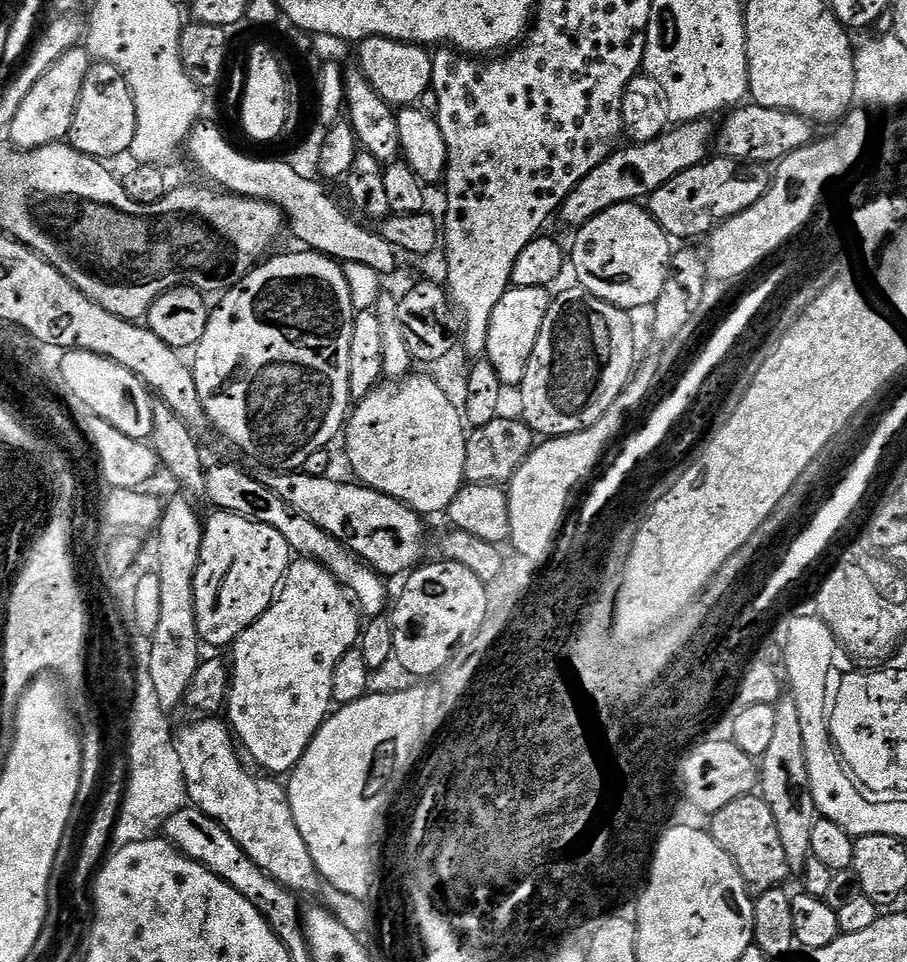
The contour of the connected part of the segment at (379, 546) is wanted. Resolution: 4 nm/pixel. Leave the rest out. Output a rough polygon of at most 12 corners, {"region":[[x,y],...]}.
{"region":[[359,482],[265,486],[381,577],[425,559],[421,513]]}

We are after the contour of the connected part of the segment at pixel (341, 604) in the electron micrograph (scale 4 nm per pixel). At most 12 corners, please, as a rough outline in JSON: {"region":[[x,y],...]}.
{"region":[[311,558],[230,645],[226,723],[288,774],[362,616]]}

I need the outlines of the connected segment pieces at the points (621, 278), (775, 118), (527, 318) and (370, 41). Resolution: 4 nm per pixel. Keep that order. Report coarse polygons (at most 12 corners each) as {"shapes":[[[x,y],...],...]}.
{"shapes":[[[643,203],[575,229],[579,287],[653,307],[674,244]],[[755,102],[721,123],[725,159],[774,164],[813,139],[811,123]],[[509,287],[484,352],[501,385],[522,382],[549,289]],[[371,36],[359,71],[393,109],[432,87],[433,53]]]}

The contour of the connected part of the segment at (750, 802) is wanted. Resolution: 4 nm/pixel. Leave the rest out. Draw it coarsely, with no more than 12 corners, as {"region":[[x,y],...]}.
{"region":[[759,794],[711,813],[714,842],[753,893],[790,875]]}

